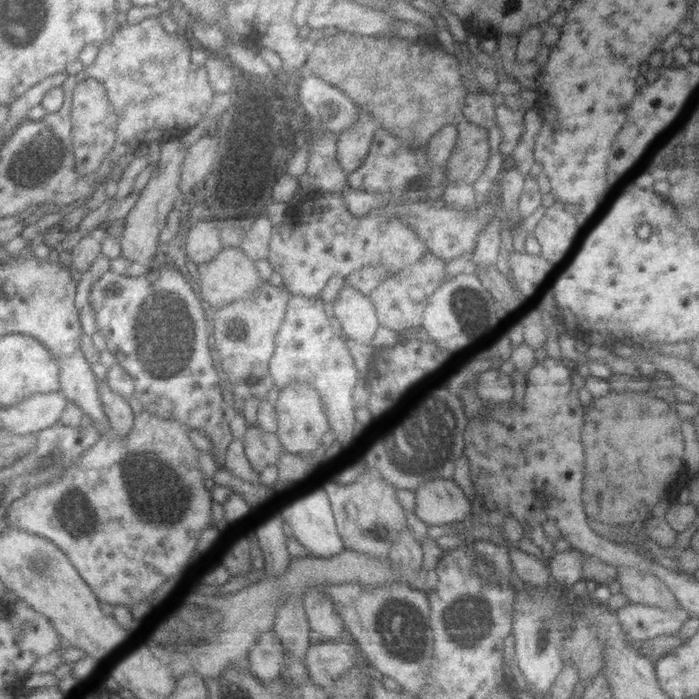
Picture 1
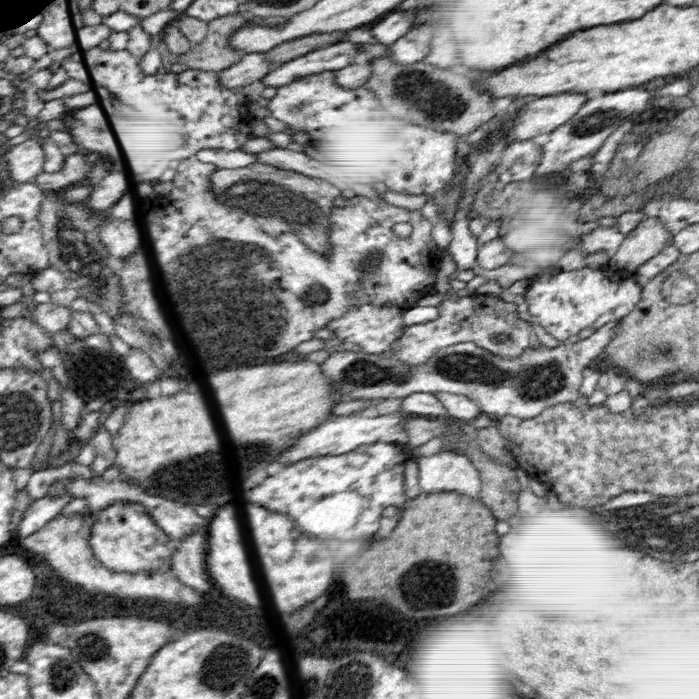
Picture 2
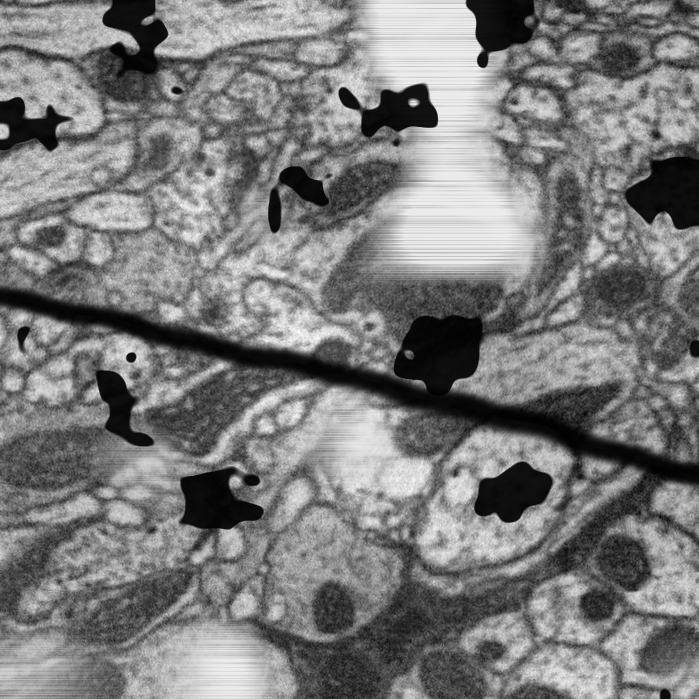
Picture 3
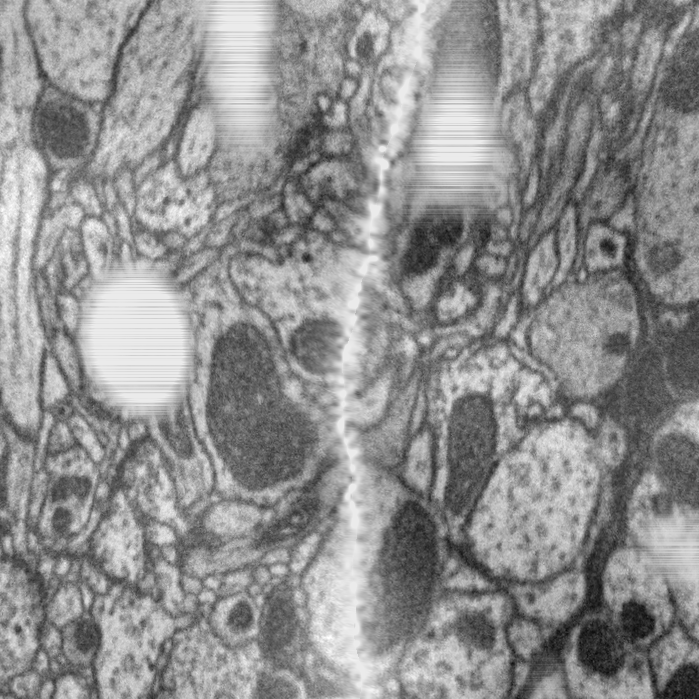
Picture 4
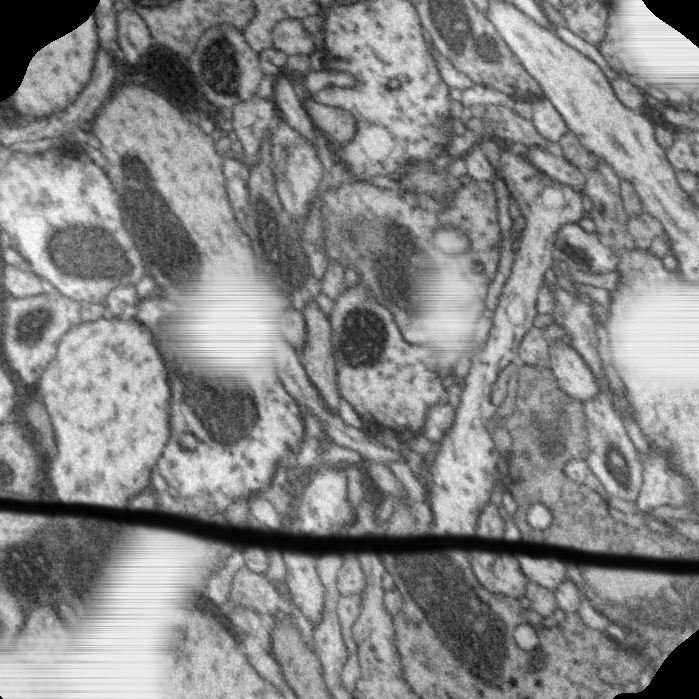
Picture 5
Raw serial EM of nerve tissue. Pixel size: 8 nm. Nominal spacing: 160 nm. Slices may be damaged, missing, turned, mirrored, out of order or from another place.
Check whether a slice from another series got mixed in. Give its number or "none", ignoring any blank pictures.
1

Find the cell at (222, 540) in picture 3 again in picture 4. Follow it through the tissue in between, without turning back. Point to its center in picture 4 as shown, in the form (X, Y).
(568, 225)

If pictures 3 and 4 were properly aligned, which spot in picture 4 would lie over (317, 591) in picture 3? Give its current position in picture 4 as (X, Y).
(591, 331)

